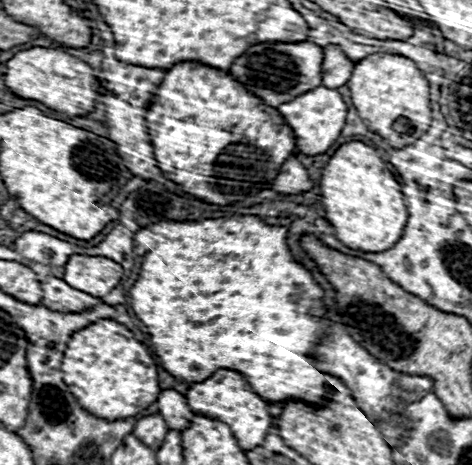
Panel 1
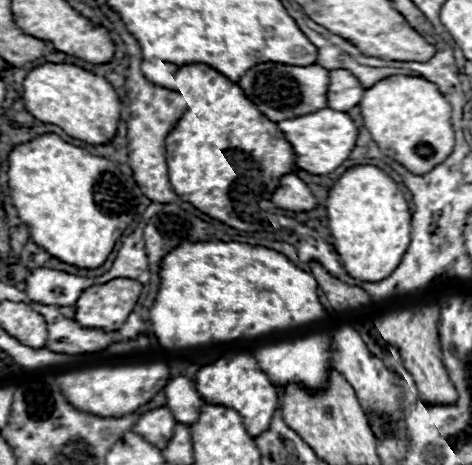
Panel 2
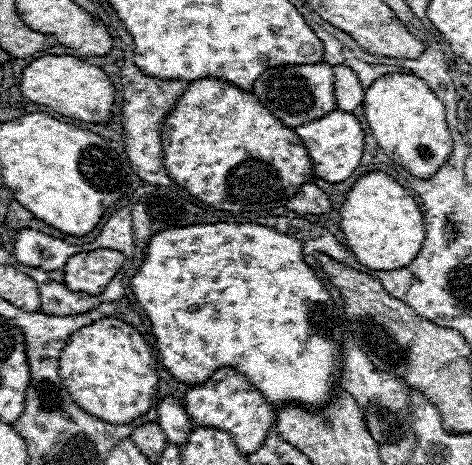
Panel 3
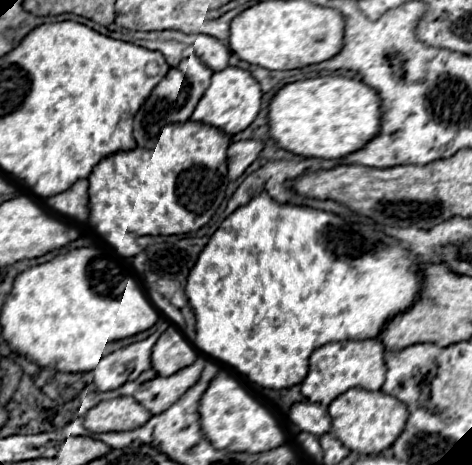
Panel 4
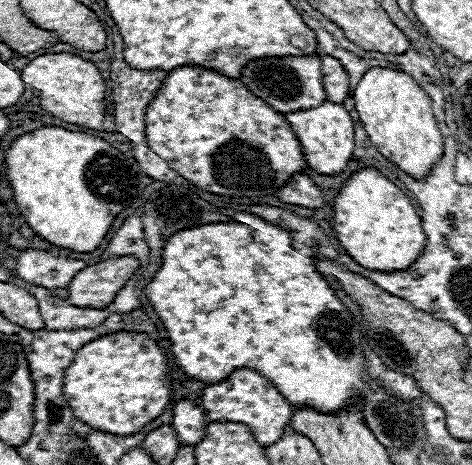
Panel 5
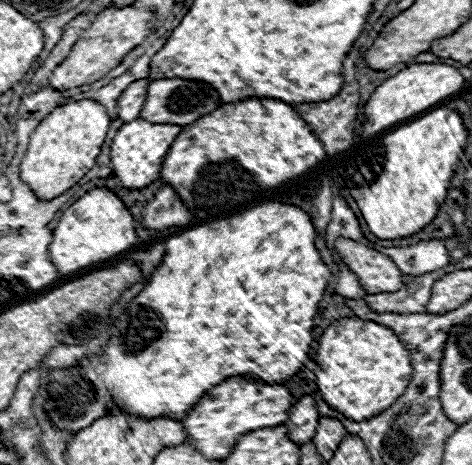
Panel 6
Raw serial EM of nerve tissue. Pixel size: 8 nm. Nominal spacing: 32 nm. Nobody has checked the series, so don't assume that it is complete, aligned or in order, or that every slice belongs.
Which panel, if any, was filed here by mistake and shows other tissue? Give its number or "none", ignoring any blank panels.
none

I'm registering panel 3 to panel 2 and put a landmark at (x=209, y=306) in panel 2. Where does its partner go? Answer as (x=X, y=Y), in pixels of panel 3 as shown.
(x=186, y=276)

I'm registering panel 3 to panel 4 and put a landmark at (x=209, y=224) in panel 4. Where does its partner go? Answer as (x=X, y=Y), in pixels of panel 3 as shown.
(x=233, y=215)

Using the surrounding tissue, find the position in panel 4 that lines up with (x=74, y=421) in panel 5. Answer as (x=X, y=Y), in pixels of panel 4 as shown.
(x=257, y=457)

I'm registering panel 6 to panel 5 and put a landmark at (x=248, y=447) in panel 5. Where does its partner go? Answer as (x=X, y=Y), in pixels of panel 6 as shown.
(x=242, y=457)

